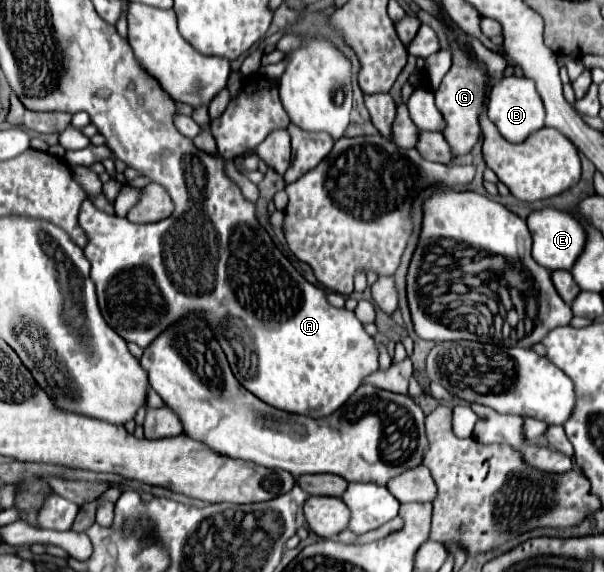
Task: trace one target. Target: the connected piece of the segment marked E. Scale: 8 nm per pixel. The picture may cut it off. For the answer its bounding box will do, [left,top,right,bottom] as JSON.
[527,208,585,270]

